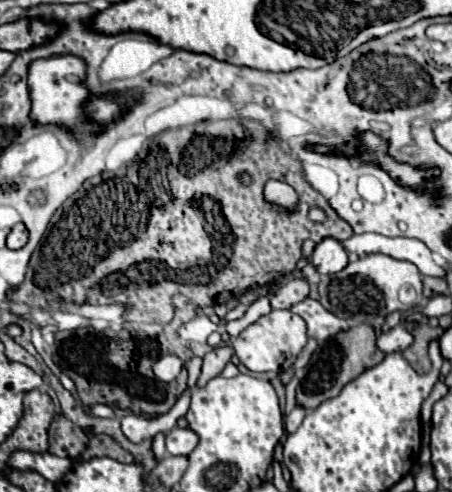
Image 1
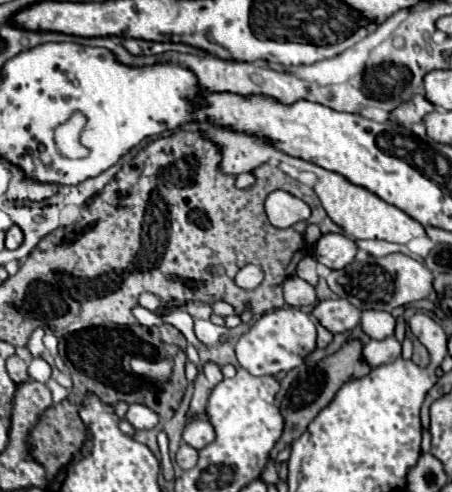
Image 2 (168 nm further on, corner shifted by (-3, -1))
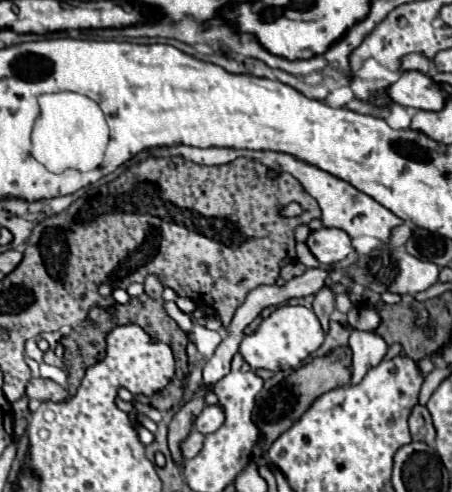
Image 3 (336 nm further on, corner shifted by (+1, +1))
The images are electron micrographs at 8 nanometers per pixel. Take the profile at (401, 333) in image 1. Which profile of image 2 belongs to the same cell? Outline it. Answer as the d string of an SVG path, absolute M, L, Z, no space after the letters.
M385 337L383 341L371 339L367 345L363 345L363 359L371 367L379 367L385 363L395 361L401 355L401 343L395 337Z

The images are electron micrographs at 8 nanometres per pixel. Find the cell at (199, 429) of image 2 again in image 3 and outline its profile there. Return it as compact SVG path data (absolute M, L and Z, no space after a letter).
M205 405L201 415L195 419L193 429L203 435L209 435L209 433L215 433L223 425L223 419L225 417L223 417L219 405Z

